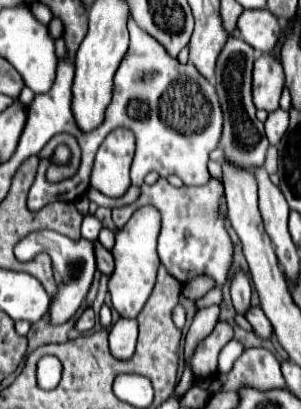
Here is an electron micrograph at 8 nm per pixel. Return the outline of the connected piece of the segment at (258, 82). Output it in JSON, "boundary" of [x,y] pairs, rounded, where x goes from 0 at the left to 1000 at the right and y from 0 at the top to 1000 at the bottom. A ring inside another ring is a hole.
{"boundary":[[[860,137],[841,166],[841,249],[854,269],[914,274],[927,264],[927,235],[947,205],[934,156],[900,137]]]}

